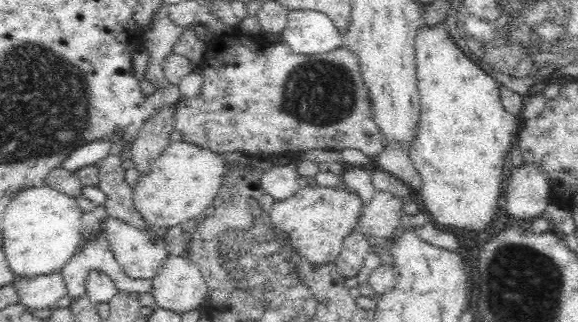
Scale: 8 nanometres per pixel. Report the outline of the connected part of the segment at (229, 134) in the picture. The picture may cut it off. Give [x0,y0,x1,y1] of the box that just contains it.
[170,30,388,168]

